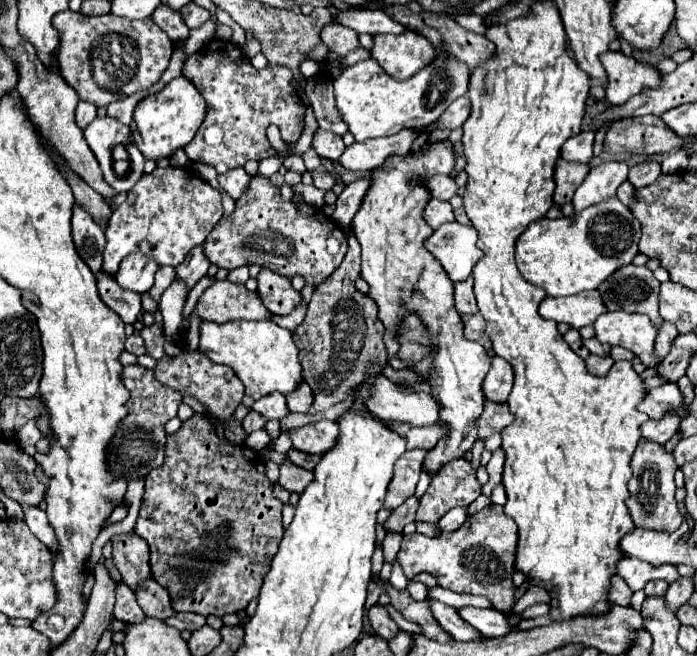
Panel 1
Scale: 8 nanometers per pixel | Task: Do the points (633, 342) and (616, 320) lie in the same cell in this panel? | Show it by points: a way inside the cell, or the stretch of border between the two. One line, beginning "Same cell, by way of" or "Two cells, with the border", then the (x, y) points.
Same cell, by way of (625, 331)

